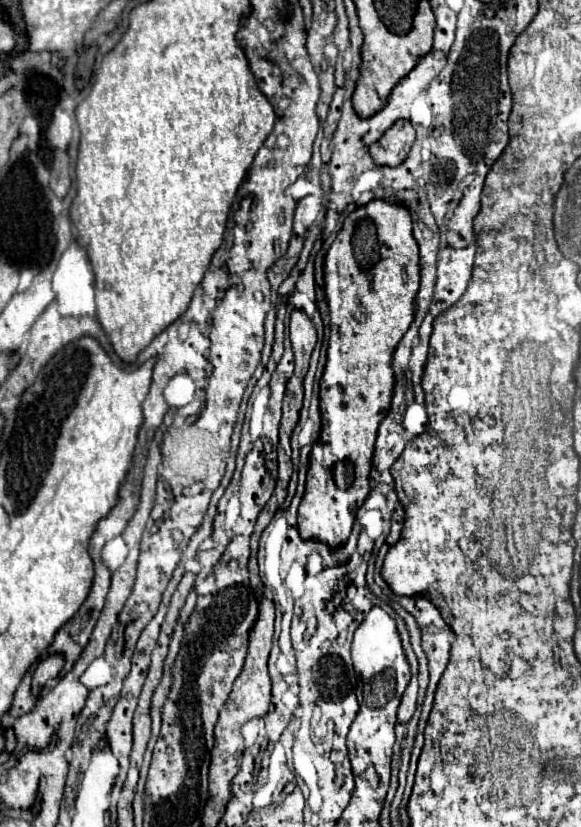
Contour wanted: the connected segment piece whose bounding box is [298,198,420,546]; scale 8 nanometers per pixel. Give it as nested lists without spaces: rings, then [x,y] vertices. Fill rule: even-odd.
[[[374,198],[348,214],[324,258],[324,280],[326,302],[330,306],[330,342],[320,380],[322,436],[310,450],[308,474],[330,474],[330,478],[318,480],[320,488],[308,490],[306,476],[306,492],[298,508],[298,530],[302,538],[340,546],[348,540],[356,510],[370,492],[368,478],[376,432],[390,410],[394,390],[392,354],[414,320],[414,296],[420,286],[420,258],[408,208]],[[340,470],[344,470],[342,484],[336,480]]]

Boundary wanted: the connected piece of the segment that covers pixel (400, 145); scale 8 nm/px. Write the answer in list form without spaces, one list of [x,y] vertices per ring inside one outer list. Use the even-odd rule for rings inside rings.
[[[396,120],[378,142],[370,146],[370,156],[378,166],[398,166],[410,152],[416,130],[408,120]]]

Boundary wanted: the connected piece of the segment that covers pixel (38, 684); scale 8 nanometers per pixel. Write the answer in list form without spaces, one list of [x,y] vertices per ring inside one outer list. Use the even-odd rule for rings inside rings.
[[[60,654],[44,658],[44,660],[38,664],[38,668],[34,670],[34,674],[32,674],[32,694],[34,694],[34,696],[40,696],[40,692],[42,692],[44,684],[46,684],[46,680],[56,678],[58,672],[62,670],[62,666],[64,666],[64,660],[62,660]]]

